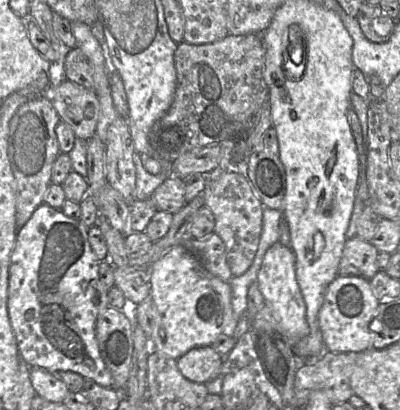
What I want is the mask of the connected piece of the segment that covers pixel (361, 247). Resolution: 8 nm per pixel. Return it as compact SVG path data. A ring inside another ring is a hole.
M357 235L346 239L338 265L338 274L372 278L379 271L378 253L370 241Z

